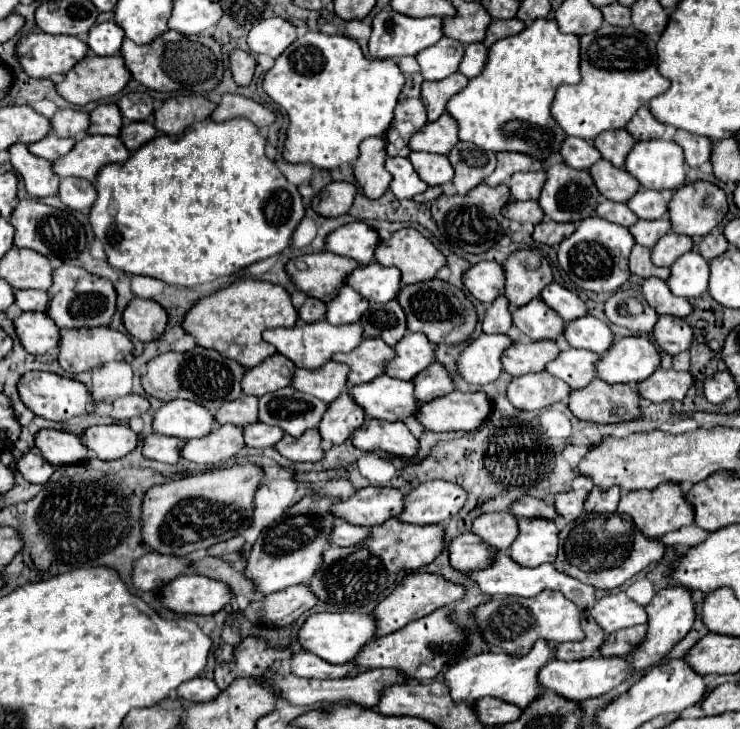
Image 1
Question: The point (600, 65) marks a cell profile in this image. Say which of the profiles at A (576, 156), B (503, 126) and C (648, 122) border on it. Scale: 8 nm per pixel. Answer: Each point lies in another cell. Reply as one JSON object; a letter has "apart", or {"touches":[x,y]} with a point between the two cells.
{"A":{"touches":[580,137]},"B":{"touches":[566,83]},"C":{"touches":[633,115]}}

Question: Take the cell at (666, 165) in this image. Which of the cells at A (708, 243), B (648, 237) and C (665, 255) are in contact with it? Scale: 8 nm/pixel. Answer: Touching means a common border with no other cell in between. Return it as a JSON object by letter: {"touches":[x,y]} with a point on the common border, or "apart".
{"A":"apart","B":"apart","C":"apart"}

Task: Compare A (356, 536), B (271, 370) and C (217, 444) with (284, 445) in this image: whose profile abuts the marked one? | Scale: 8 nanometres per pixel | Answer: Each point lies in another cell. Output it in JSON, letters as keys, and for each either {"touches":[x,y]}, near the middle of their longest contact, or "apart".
{"A":"apart","B":"apart","C":"apart"}

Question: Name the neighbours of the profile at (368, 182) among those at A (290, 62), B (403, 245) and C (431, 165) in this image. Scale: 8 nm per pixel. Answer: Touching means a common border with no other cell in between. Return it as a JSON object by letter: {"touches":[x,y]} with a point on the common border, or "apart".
{"A":{"touches":[363,140]},"B":"apart","C":"apart"}

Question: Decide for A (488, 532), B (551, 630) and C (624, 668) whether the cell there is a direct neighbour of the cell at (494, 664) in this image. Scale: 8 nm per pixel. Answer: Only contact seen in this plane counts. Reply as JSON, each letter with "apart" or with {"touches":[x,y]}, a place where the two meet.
{"A":"apart","B":{"touches":[527,652]},"C":{"touches":[538,673]}}

